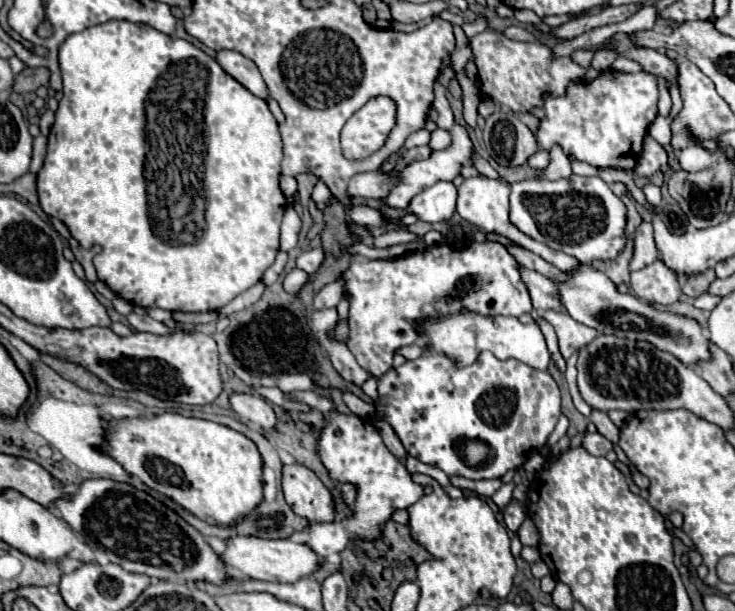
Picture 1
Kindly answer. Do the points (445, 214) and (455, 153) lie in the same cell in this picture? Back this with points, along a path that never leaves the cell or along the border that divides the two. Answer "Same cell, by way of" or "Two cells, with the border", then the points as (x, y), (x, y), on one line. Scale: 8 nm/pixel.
Two cells, with the border (408, 209), (413, 197), (421, 193), (423, 189), (441, 181), (453, 182)

